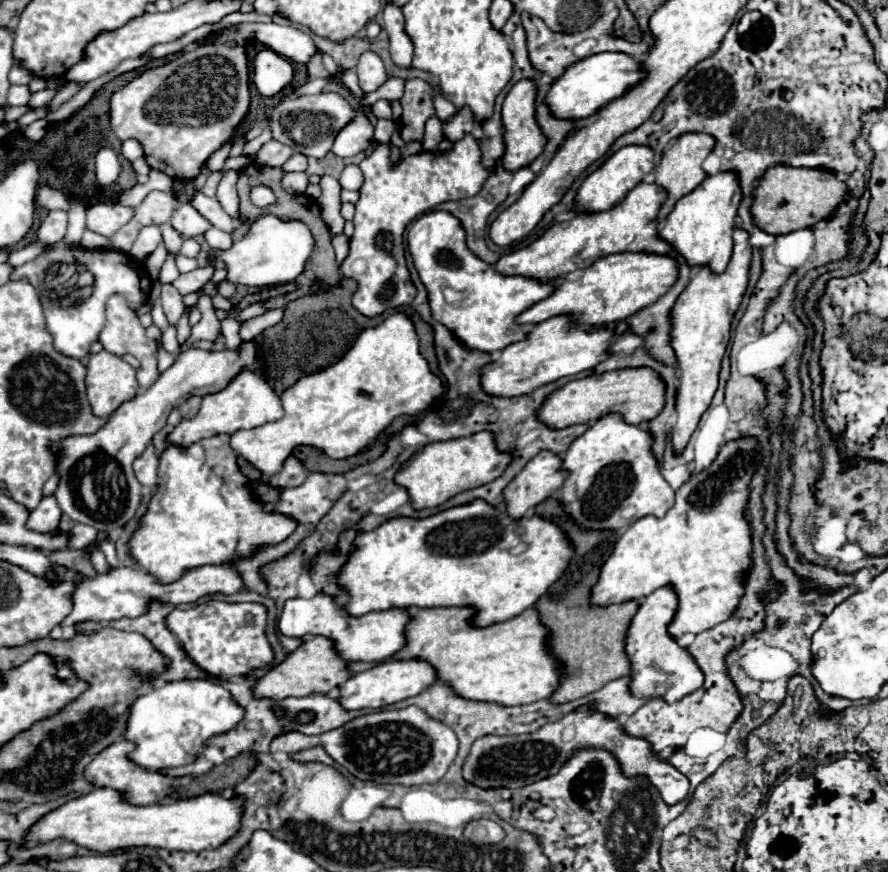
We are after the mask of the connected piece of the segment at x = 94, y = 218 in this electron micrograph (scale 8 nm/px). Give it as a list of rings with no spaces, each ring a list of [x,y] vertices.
[[[104,202],[88,208],[88,230],[112,238],[118,228],[122,228],[134,214],[134,208],[126,208],[122,204]]]

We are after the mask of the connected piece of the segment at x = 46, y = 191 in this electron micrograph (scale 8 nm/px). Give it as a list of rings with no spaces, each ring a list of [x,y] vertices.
[[[50,184],[40,186],[40,190],[36,194],[36,204],[46,210],[58,210],[58,208],[68,210],[70,208],[70,200],[62,192],[54,190]]]

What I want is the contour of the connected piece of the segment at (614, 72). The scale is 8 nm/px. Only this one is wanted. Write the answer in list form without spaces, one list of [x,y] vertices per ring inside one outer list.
[[[604,52],[594,54],[584,60],[578,60],[576,64],[570,64],[550,86],[544,102],[550,108],[552,116],[562,120],[582,120],[594,116],[600,108],[604,108],[608,102],[620,98],[624,90],[636,86],[644,78],[644,70],[640,62],[626,54],[618,52]]]

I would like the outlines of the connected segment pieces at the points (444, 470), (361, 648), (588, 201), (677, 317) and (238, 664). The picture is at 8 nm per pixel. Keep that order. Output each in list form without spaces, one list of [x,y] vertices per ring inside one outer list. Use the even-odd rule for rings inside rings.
[[[478,432],[474,436],[446,440],[446,442],[432,442],[424,446],[398,470],[394,482],[408,492],[414,510],[436,508],[460,492],[496,480],[506,470],[508,464],[510,464],[510,454],[500,454],[496,450],[494,434]]]
[[[316,594],[310,600],[292,598],[286,600],[278,618],[278,630],[290,638],[302,638],[306,634],[322,634],[334,642],[334,650],[346,662],[384,662],[394,656],[406,642],[404,628],[408,624],[408,612],[392,608],[388,612],[370,612],[360,618],[340,612],[338,604],[324,594]]]
[[[624,146],[616,154],[612,154],[598,170],[588,174],[588,178],[582,182],[576,200],[574,210],[576,212],[602,212],[616,206],[640,180],[652,172],[654,168],[654,152],[648,146]]]
[[[740,228],[734,230],[732,238],[734,238],[734,248],[728,268],[722,274],[712,274],[706,266],[692,270],[688,286],[682,290],[670,312],[672,320],[670,346],[676,354],[676,366],[680,372],[680,384],[676,388],[676,424],[672,428],[674,456],[682,454],[684,446],[688,444],[692,432],[700,422],[700,416],[712,402],[712,396],[718,388],[720,362],[730,340],[730,324],[748,286],[752,246],[748,244],[748,234]]]
[[[204,602],[194,610],[174,610],[166,618],[168,628],[184,644],[184,650],[208,676],[238,676],[252,668],[260,668],[272,662],[272,648],[266,640],[266,608],[262,604],[228,604],[228,602]]]

